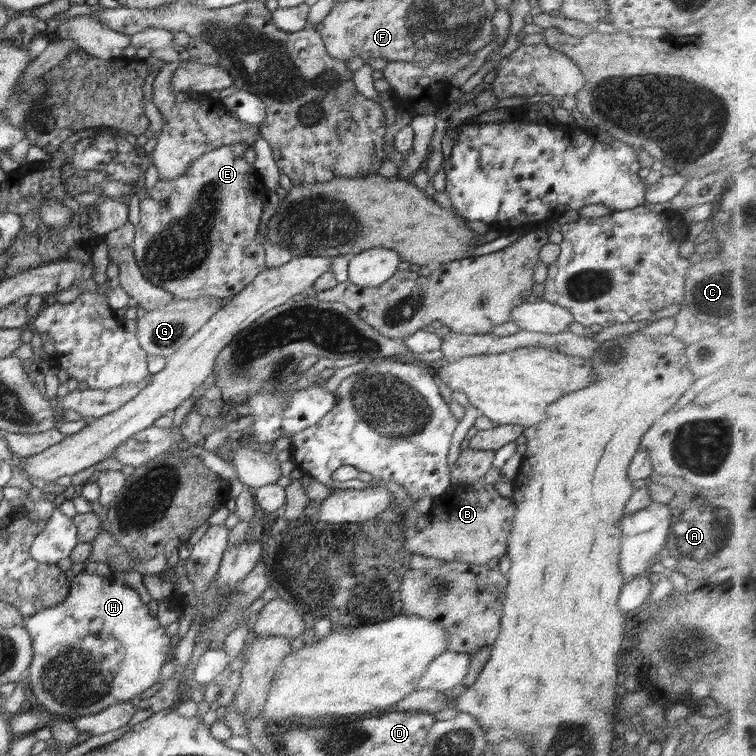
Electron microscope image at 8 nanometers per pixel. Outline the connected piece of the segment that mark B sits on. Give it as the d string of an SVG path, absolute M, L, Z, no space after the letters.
M483 478L470 485L451 485L446 493L434 497L432 508L427 513L428 524L406 536L403 548L427 558L484 566L490 560L507 554L515 512L514 501L500 495L493 484L483 484Z

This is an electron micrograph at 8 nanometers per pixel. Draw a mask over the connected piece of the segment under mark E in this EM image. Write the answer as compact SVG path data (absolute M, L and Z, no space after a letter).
M237 143L221 146L213 151L206 152L200 158L192 162L190 168L184 171L180 176L174 179L158 179L156 184L150 190L141 190L139 195L140 202L140 221L135 227L134 240L134 258L142 271L142 274L168 292L175 298L184 298L184 300L194 300L194 298L226 298L232 294L238 294L246 285L250 284L260 272L267 268L265 263L264 242L257 243L255 238L258 234L260 216L262 216L262 203L266 199L269 191L265 188L258 171L252 167L245 159L244 152L250 145Z

